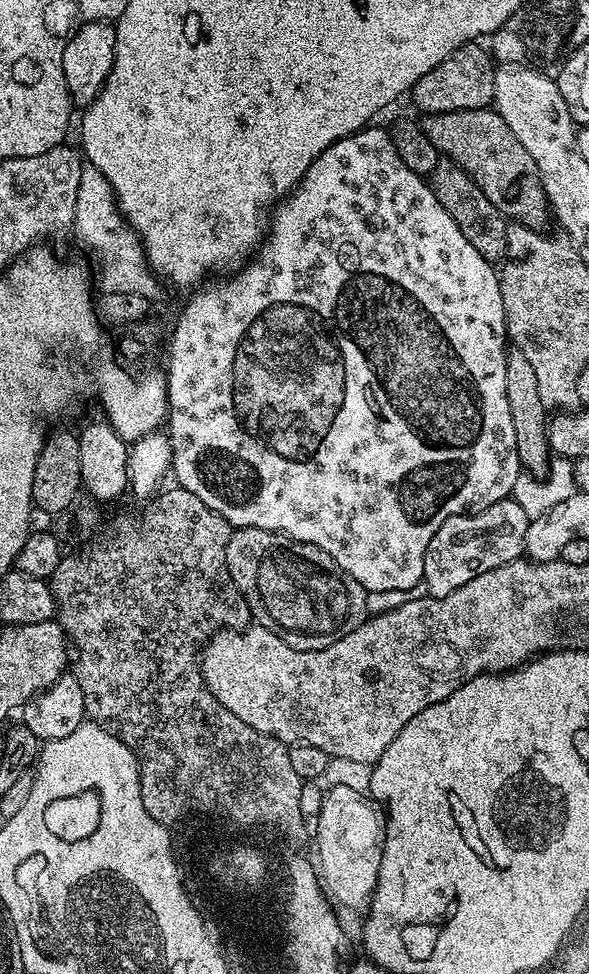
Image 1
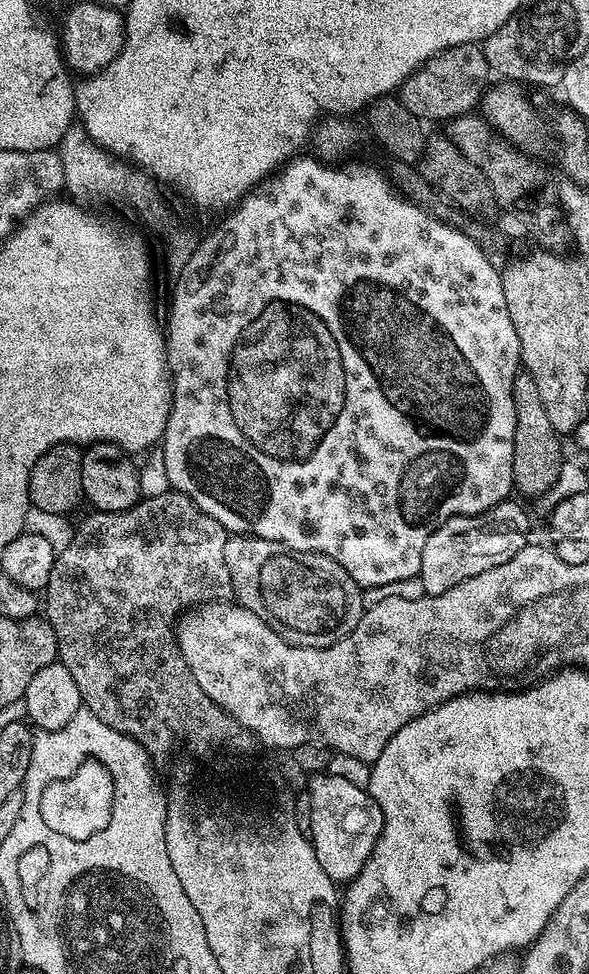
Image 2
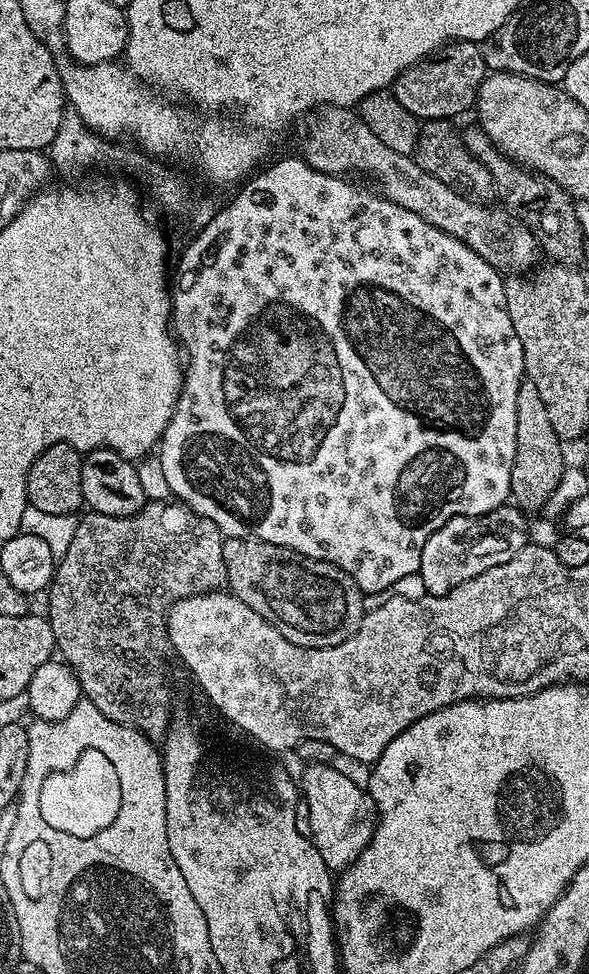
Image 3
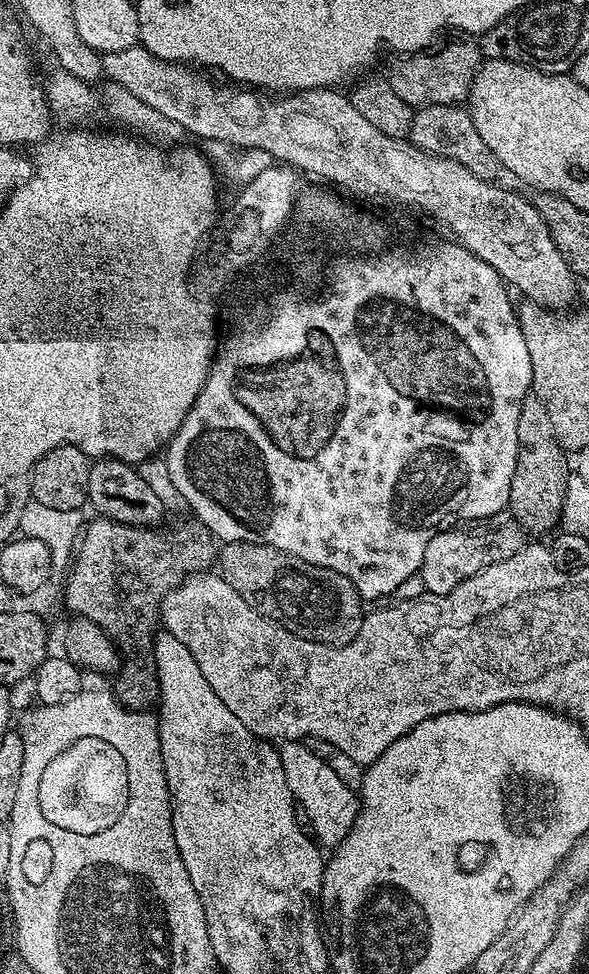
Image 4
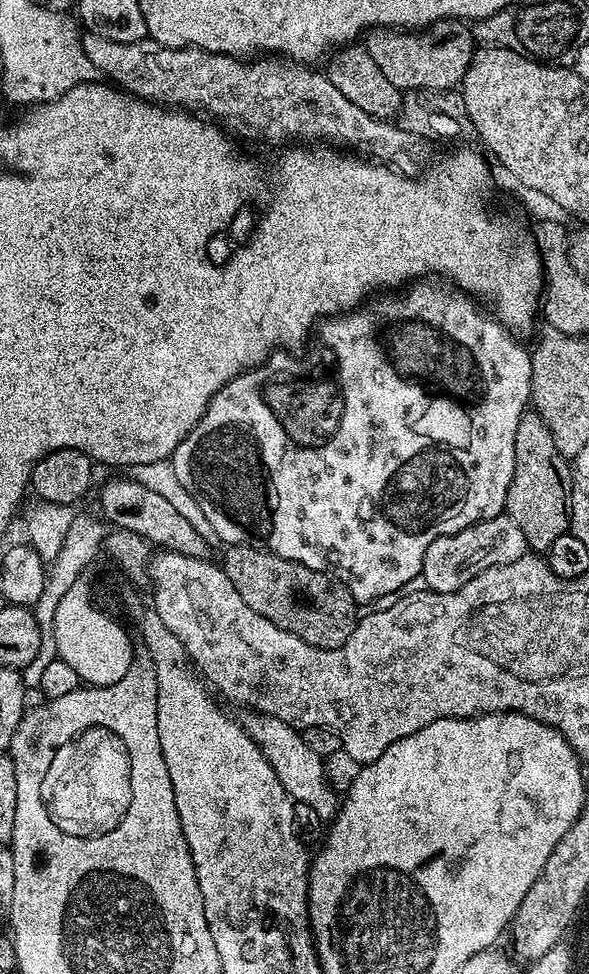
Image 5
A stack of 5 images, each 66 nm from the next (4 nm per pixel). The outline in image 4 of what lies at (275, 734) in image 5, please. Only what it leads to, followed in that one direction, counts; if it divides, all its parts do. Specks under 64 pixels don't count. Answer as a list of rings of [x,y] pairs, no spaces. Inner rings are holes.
[[[283,741],[278,751],[282,770],[286,772],[286,782],[292,791],[292,799],[296,801],[306,824],[308,819],[307,827],[311,835],[325,849],[326,847],[328,850],[335,849],[336,845],[341,844],[346,838],[360,812],[361,803],[357,789],[346,786],[346,782],[342,782],[338,774],[334,774],[331,763],[318,758],[318,754],[310,754],[310,750],[306,750],[306,746],[301,741]]]

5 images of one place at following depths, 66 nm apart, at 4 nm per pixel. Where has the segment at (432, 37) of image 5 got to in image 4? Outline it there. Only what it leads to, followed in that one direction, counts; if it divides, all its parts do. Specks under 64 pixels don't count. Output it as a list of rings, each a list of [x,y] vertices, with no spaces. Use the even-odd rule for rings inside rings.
[[[457,31],[437,39],[431,46],[408,55],[386,72],[394,94],[402,98],[413,110],[430,104],[463,105],[468,99],[468,91],[478,74],[482,63],[480,42],[475,35]]]

